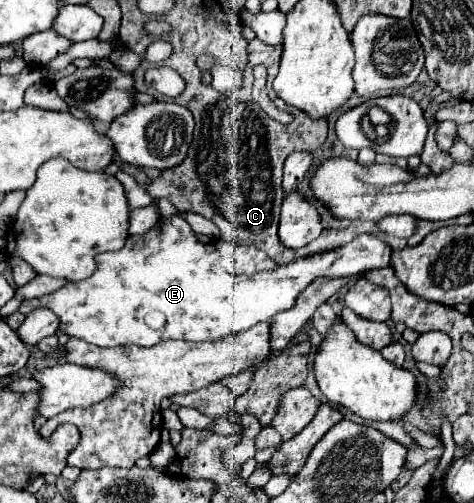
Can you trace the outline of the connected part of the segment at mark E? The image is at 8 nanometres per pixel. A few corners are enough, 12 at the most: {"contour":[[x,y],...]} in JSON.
{"contour":[[179,215],[27,299],[99,347],[219,341],[317,277],[389,265],[359,235],[231,275]]}

